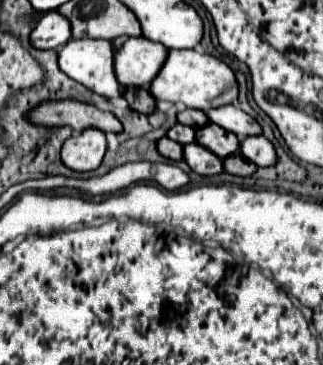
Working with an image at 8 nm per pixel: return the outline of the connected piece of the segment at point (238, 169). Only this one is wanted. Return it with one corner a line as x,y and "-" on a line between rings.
235,153
235,157
225,157
223,159
223,167
227,173
231,175
241,175
241,177
247,177
247,175
253,175
257,165
247,161
241,153

